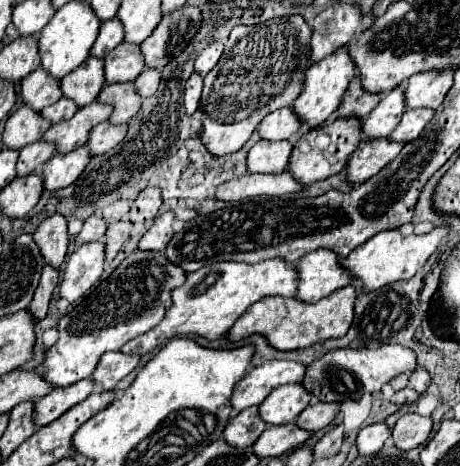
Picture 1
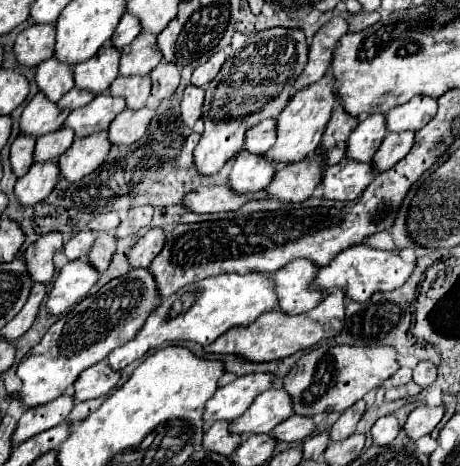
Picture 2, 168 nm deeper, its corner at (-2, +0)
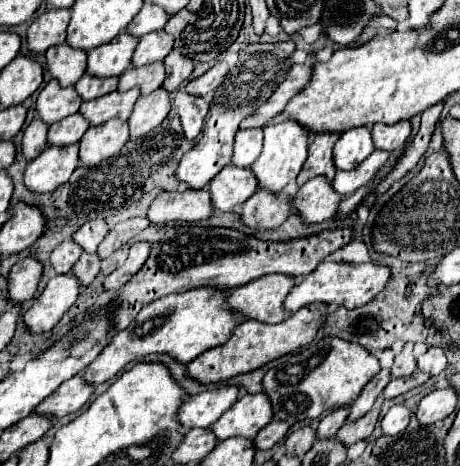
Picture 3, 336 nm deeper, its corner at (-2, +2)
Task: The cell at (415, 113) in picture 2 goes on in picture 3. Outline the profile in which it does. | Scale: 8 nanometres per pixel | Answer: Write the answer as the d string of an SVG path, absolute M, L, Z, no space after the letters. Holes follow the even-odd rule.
M399 121L399 125L373 125L371 135L375 149L395 151L411 135L411 121Z

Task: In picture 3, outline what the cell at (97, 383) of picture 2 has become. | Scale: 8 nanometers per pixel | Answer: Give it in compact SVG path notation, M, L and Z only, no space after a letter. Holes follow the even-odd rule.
M75 375L69 381L61 383L59 389L53 391L35 411L51 415L53 419L59 419L67 413L81 409L93 391L95 391L95 387L87 381L83 381L83 375Z

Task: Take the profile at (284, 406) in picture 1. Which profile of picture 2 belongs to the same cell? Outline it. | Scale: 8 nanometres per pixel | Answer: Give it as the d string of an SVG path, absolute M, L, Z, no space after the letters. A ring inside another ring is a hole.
M267 389L255 397L249 409L229 423L229 431L237 435L271 433L275 425L291 417L291 397L283 389Z

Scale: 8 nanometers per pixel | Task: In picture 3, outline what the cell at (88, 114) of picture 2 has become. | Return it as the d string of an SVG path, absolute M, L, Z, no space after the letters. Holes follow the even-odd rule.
M131 89L127 93L107 93L99 99L93 101L85 101L79 109L79 113L91 123L91 125L101 125L113 117L119 119L127 119L131 115L131 109L135 105L135 101L139 99L139 89Z

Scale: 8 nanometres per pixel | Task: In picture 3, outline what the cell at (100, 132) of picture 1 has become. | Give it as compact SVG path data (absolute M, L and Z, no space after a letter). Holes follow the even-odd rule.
M161 87L147 97L139 97L133 113L129 117L129 135L131 139L139 139L155 129L169 113L169 93Z

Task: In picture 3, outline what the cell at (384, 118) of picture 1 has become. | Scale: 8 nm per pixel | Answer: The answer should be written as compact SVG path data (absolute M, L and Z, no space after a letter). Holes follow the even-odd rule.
M349 129L339 137L333 149L333 161L335 167L341 171L351 171L359 161L367 159L373 153L373 141L371 141L371 129Z

